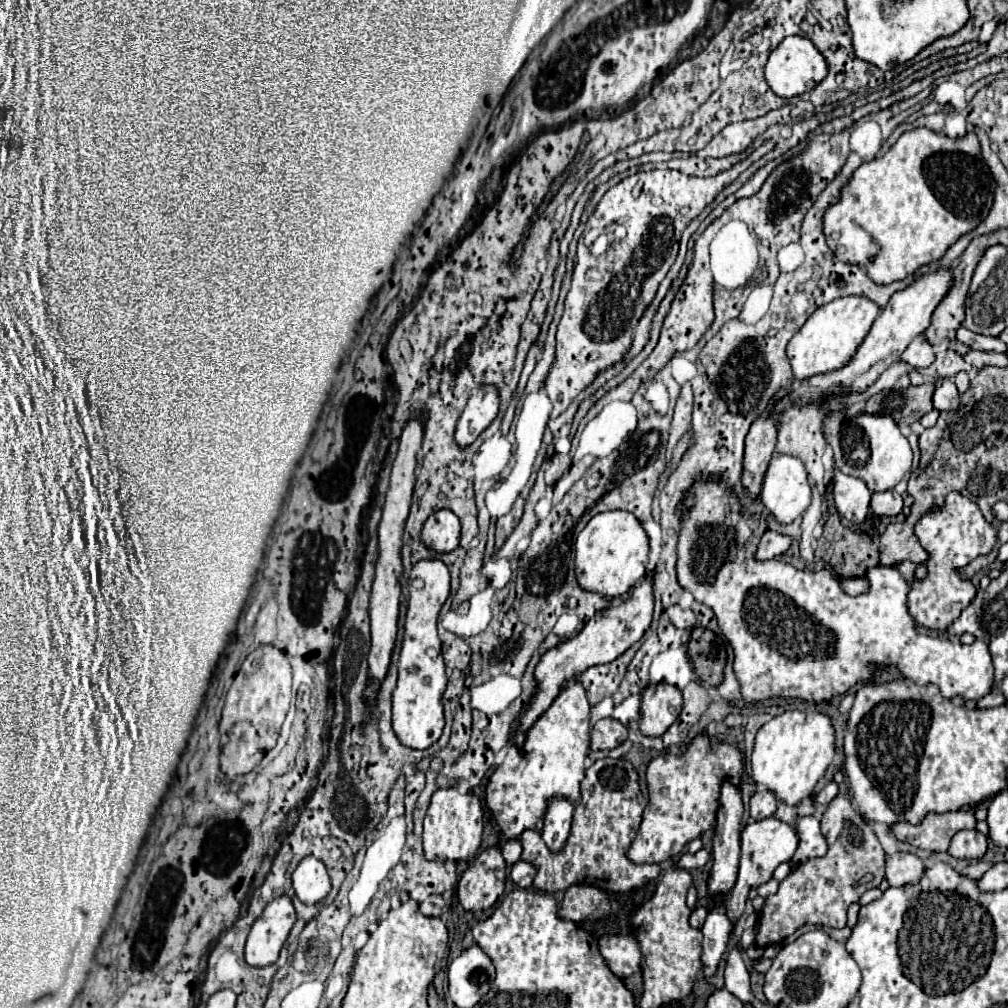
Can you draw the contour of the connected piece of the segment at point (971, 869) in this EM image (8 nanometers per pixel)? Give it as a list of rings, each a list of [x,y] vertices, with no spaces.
[[[978,860],[978,862],[970,864],[970,866],[966,866],[962,874],[970,876],[970,878],[982,878],[982,876],[984,876],[984,872],[986,872],[988,868],[992,868],[992,866],[994,866],[994,864],[992,864],[992,862],[988,862],[988,860]]]

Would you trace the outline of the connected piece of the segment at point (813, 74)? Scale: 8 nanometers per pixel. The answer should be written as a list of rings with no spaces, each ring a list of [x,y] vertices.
[[[802,36],[784,38],[778,44],[778,48],[772,50],[764,68],[768,86],[780,98],[794,98],[804,92],[810,92],[816,84],[820,84],[826,78],[826,74],[828,74],[828,66],[826,66],[824,56],[816,50],[816,46],[808,38],[802,38]]]

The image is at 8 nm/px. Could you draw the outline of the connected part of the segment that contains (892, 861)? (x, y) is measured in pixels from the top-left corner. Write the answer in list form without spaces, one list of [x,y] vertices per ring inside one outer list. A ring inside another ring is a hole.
[[[896,852],[886,858],[885,878],[890,886],[914,884],[924,870],[922,861],[912,853]]]

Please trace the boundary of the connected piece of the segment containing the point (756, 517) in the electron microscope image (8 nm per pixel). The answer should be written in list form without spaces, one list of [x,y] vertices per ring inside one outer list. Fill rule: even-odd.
[[[698,476],[694,480],[694,484],[688,488],[686,496],[692,500],[690,506],[686,506],[684,502],[680,504],[678,508],[678,516],[680,516],[680,540],[678,540],[678,562],[676,562],[676,574],[678,574],[678,584],[688,590],[696,602],[702,602],[706,604],[708,608],[712,608],[712,612],[716,614],[718,618],[718,626],[722,630],[722,634],[728,638],[730,646],[734,648],[734,674],[740,682],[740,692],[742,692],[742,698],[748,702],[748,704],[756,704],[756,702],[766,702],[774,696],[780,696],[780,698],[802,698],[802,700],[814,700],[814,702],[822,702],[822,700],[830,700],[838,694],[846,694],[854,684],[866,680],[872,672],[868,668],[870,662],[874,664],[882,664],[882,666],[896,666],[902,676],[914,680],[916,684],[936,684],[942,692],[944,698],[952,698],[952,696],[962,696],[964,700],[980,700],[984,698],[986,694],[992,692],[994,688],[994,664],[992,664],[992,656],[990,656],[990,650],[988,650],[988,644],[986,642],[980,642],[980,644],[954,644],[950,640],[940,640],[940,638],[930,638],[930,636],[918,636],[916,634],[916,626],[914,626],[914,620],[912,616],[908,614],[906,610],[906,594],[908,594],[908,584],[904,582],[904,578],[900,576],[900,572],[896,568],[888,568],[888,566],[874,566],[870,570],[866,570],[866,576],[868,576],[868,582],[870,582],[870,590],[866,594],[860,594],[860,596],[848,596],[846,592],[842,592],[840,588],[840,578],[834,578],[828,570],[820,570],[820,572],[802,572],[802,570],[796,570],[792,564],[788,562],[782,562],[778,558],[772,558],[772,560],[758,560],[754,556],[754,552],[758,550],[758,540],[762,538],[762,534],[768,530],[766,526],[766,512],[762,514],[750,514],[750,512],[744,512],[742,504],[740,504],[740,498],[730,490],[730,484],[716,476],[716,478],[706,478],[706,476]],[[726,564],[726,572],[720,572],[720,568]]]

